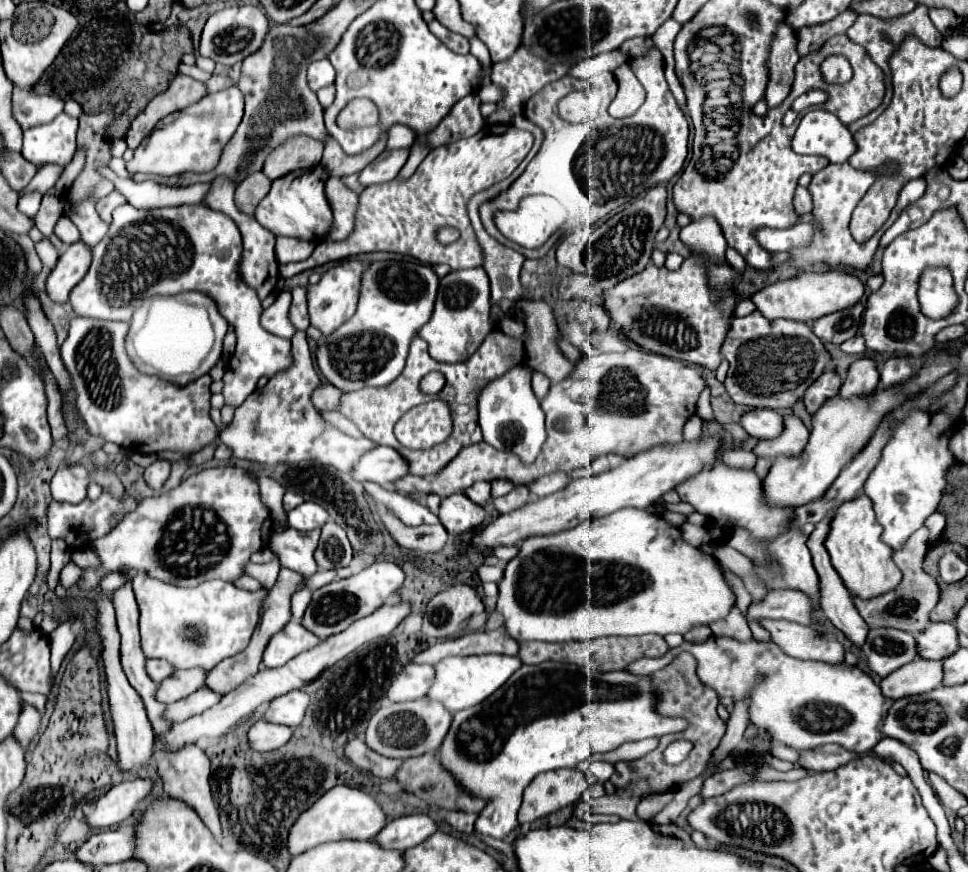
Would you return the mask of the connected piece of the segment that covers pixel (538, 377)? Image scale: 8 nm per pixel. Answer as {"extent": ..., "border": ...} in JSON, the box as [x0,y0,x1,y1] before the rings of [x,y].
{"extent":[531,371,549,399],"border":[[[533,371],[531,383],[533,383],[533,393],[535,393],[535,397],[537,397],[537,399],[543,399],[545,393],[549,391],[549,379],[547,379],[543,373]]]}

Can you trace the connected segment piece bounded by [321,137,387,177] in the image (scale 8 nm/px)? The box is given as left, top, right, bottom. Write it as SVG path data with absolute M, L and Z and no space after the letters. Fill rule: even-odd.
M327 137L321 163L327 169L327 173L333 175L333 177L343 177L343 175L359 173L361 169L365 169L385 149L385 141L387 141L387 137L383 137L377 145L373 145L371 151L359 153L355 157L349 157L349 155L341 153L341 149L339 149L339 145L337 145L337 141L333 137Z

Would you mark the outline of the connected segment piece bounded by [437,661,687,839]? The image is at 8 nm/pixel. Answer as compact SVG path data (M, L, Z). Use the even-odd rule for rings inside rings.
M543 661L537 665L521 665L511 679L497 689L483 703L463 709L453 715L451 729L445 735L437 759L441 767L449 771L457 785L471 797L481 797L487 805L481 809L475 829L483 835L503 839L513 831L517 823L517 811L521 807L521 793L533 781L535 775L551 769L573 769L581 761L595 753L617 749L629 741L641 741L647 737L663 737L685 729L687 721L661 717L655 709L655 689L649 685L649 677L637 677L625 671L593 673L579 665L567 665L559 661Z

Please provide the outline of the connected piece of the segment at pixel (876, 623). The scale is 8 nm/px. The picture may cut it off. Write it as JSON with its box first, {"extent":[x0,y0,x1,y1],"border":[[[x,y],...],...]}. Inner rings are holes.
{"extent":[853,527,939,635],"border":[[[921,527],[917,533],[913,533],[905,541],[905,545],[901,549],[893,549],[893,555],[891,557],[893,557],[895,565],[903,573],[901,583],[893,591],[887,591],[881,597],[871,597],[867,601],[865,599],[859,599],[859,597],[853,597],[853,603],[855,603],[857,611],[859,611],[859,615],[863,617],[863,621],[869,627],[891,627],[891,629],[901,629],[901,631],[907,631],[907,633],[913,633],[915,635],[915,633],[921,633],[931,623],[929,621],[929,613],[937,605],[939,585],[921,567],[927,551],[929,551],[927,535],[929,535],[929,531],[925,527]]]}

